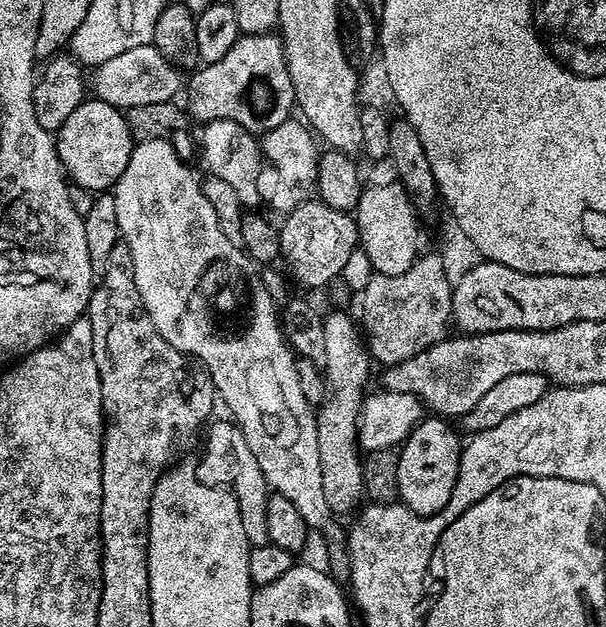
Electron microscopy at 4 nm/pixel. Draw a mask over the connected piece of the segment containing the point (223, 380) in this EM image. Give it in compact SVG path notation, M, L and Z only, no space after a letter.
M150 138L144 142L135 142L131 147L129 164L125 164L125 172L116 180L113 193L115 203L117 204L117 224L119 225L119 236L122 242L129 244L129 253L133 256L133 272L135 273L135 283L137 292L145 304L145 312L149 312L149 320L161 332L163 339L170 346L177 348L197 360L198 365L202 366L211 378L211 383L215 386L215 393L225 405L231 409L230 417L234 419L239 427L239 431L245 436L245 444L249 444L249 452L253 452L253 457L261 468L261 476L265 476L268 487L274 493L285 496L285 500L292 502L297 507L297 512L301 512L301 520L305 520L308 531L320 534L328 542L327 558L331 561L329 570L336 579L347 580L351 576L351 557L347 551L348 531L342 526L340 519L329 508L325 500L325 488L321 485L321 452L317 448L317 421L316 411L313 409L313 403L307 399L305 392L299 383L299 362L297 356L292 352L285 339L281 329L281 314L277 309L276 299L271 297L267 291L267 286L263 283L262 273L257 269L256 263L252 262L240 247L234 246L230 240L225 240L225 232L221 232L221 224L217 224L217 212L205 200L203 187L200 179L195 179L195 174L190 170L188 163L177 156L177 152L165 140L160 138Z

